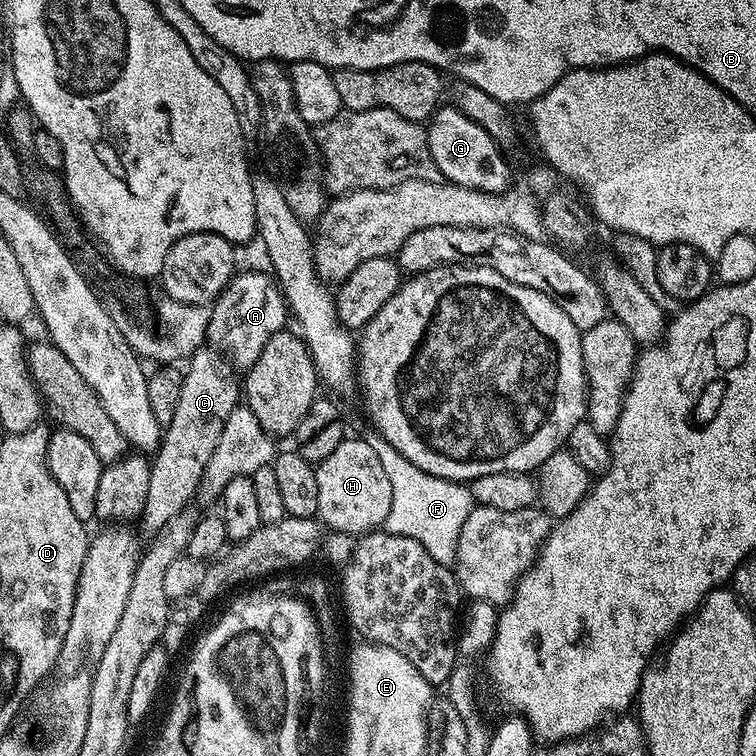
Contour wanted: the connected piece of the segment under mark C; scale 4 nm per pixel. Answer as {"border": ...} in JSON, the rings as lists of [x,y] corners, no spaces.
{"border":[[[200,347],[187,358],[186,366],[188,368],[183,369],[182,394],[178,397],[174,418],[163,429],[160,447],[155,449],[151,457],[150,490],[146,490],[146,506],[138,517],[139,531],[144,531],[148,538],[161,532],[198,496],[206,462],[210,462],[210,454],[214,454],[214,446],[218,446],[222,426],[226,426],[230,410],[238,407],[242,400],[237,373],[215,348]]]}

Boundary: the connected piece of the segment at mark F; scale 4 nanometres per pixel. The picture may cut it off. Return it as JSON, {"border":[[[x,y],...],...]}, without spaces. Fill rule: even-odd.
{"border":[[[379,434],[373,435],[371,442],[374,450],[378,450],[378,458],[382,458],[382,467],[390,477],[392,487],[387,531],[422,542],[434,562],[455,565],[458,534],[462,534],[462,522],[466,522],[474,507],[471,491],[463,483],[443,480],[434,474],[426,474],[426,470],[418,470],[414,462],[406,462],[406,458],[402,458],[402,454],[398,454],[398,450],[394,450],[394,446],[386,443]]]}

